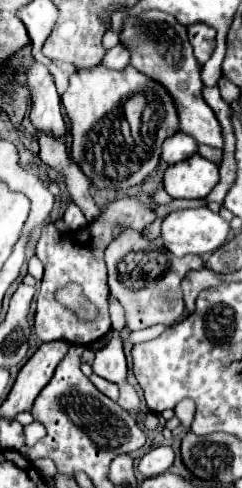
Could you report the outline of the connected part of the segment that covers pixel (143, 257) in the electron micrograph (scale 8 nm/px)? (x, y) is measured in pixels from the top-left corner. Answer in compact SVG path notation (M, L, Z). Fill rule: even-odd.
M125 231L105 249L105 263L109 269L111 295L125 309L125 323L131 331L147 329L151 325L175 325L185 317L185 301L181 281L183 277L203 267L203 259L197 255L187 255L183 259L171 255L163 247L161 239L147 239L137 231Z

